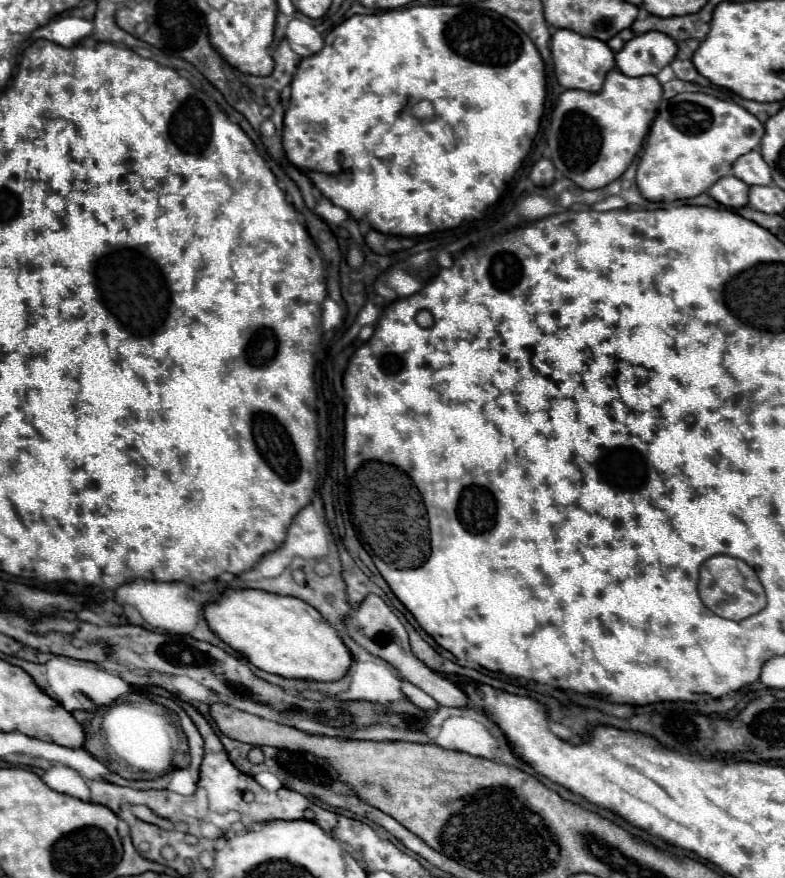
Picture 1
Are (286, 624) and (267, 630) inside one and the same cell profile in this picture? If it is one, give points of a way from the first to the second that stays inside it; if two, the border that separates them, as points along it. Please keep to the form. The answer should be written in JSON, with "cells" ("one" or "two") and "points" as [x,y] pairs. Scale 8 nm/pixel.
{"cells":"one","points":[[268,636]]}

